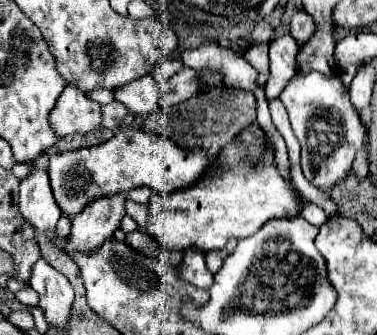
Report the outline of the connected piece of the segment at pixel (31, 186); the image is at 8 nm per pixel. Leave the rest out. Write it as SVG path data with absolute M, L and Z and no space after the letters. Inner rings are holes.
M44 154L34 162L32 174L20 182L18 210L22 218L38 232L54 232L56 222L62 216L60 208L56 208L56 202L52 200L46 166L48 166L48 156Z

